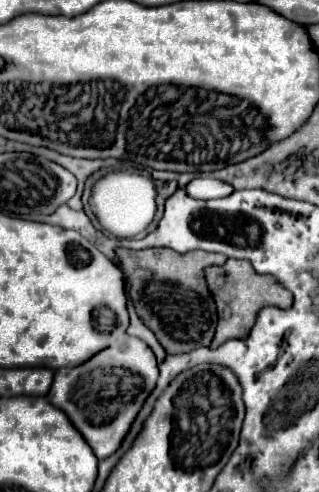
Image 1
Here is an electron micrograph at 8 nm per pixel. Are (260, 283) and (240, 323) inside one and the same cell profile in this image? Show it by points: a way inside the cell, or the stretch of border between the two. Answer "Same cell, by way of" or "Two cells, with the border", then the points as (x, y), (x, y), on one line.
Same cell, by way of (253, 305)

